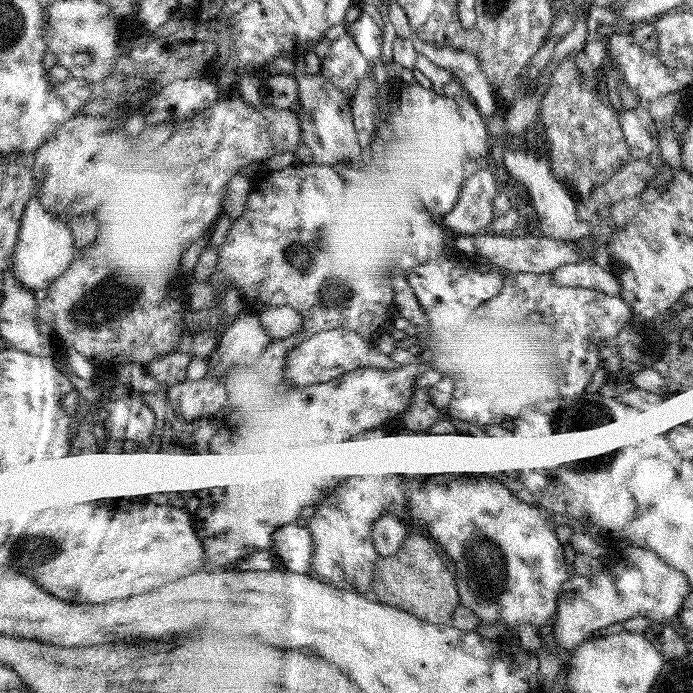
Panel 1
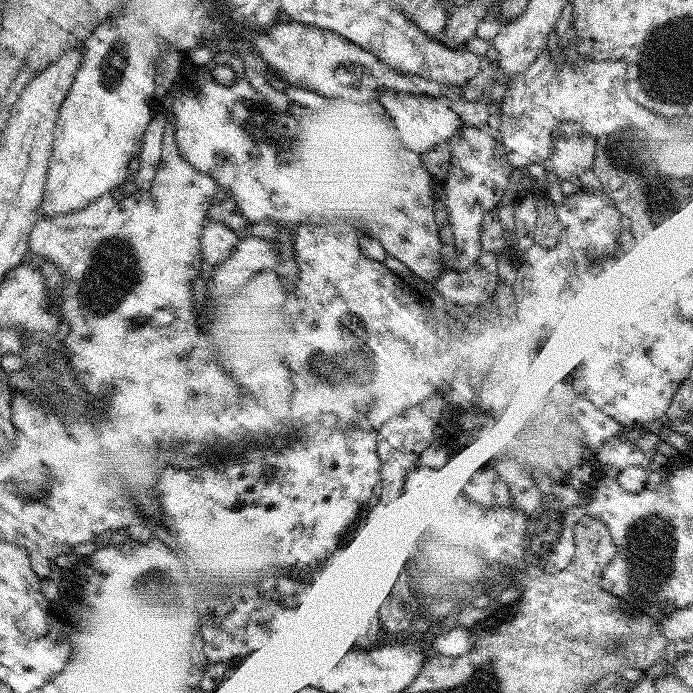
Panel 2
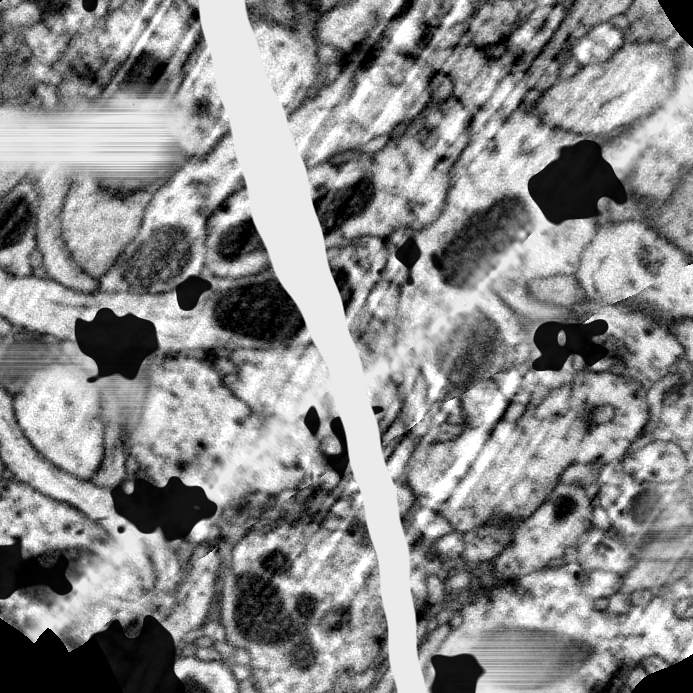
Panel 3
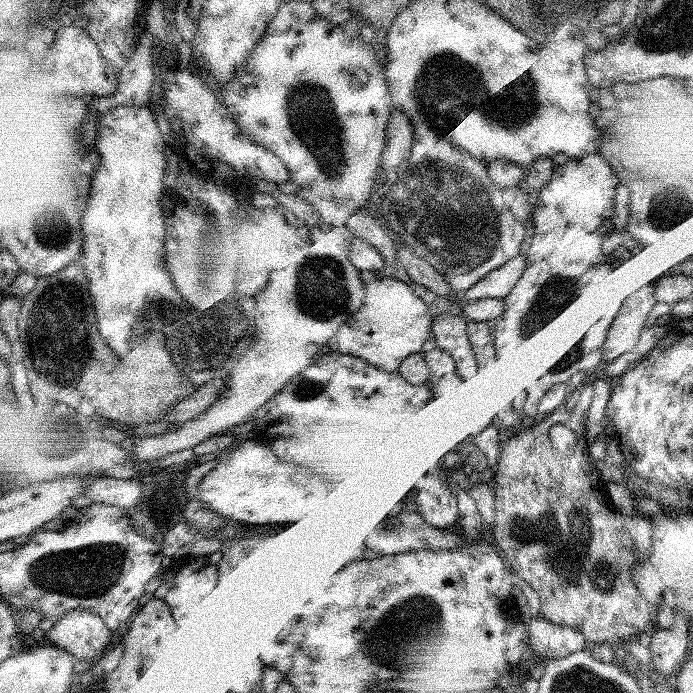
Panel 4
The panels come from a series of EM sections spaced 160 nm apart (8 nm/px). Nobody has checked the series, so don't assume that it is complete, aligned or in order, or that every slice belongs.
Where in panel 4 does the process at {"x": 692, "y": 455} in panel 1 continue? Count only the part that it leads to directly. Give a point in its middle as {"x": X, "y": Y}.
{"x": 190, "y": 586}

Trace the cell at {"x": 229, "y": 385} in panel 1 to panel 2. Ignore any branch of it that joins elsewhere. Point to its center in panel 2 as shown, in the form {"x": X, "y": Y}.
{"x": 256, "y": 253}

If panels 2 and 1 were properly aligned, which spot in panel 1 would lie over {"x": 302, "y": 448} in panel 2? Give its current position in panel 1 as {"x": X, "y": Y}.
{"x": 434, "y": 320}

